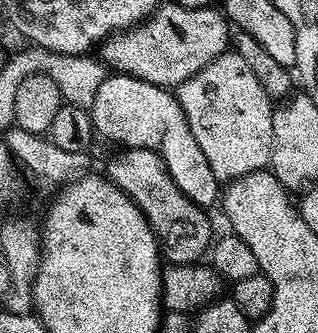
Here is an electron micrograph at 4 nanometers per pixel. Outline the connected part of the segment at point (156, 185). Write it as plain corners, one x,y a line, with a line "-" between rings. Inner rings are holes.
122,148
107,162
104,175
124,194
128,194
128,198
132,198
132,202
136,202
136,206
144,214
144,218
148,218
150,229
158,238
160,251
170,264
197,264
209,253
212,235
210,236
210,220
206,217
207,209
194,204
182,193
180,186
176,186
176,182
172,182
172,174
168,174
164,162
159,158
157,152
147,148

